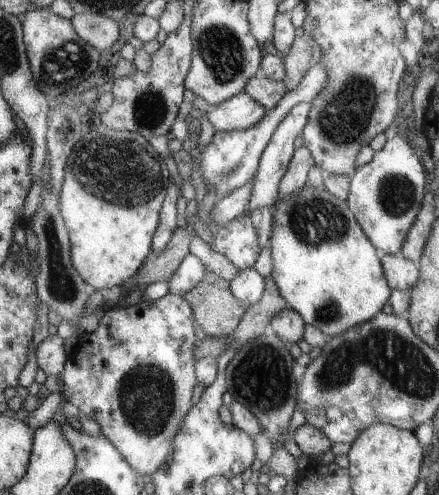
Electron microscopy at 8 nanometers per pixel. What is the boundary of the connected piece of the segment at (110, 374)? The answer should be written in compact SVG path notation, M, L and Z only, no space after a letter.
M166 293L162 298L150 302L139 301L128 308L114 308L108 310L100 319L99 327L92 333L83 332L73 354L69 357L68 364L62 373L62 388L67 394L69 401L76 404L82 412L95 419L100 425L102 434L108 437L123 452L128 464L136 472L152 475L163 466L174 450L175 436L182 430L187 415L190 414L192 406L192 394L196 386L196 364L197 357L194 356L194 309L191 307L186 296Z

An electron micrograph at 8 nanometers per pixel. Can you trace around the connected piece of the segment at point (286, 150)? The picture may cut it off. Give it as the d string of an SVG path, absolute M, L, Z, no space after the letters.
M303 101L302 103L296 104L283 123L276 128L275 133L271 136L271 143L267 145L267 149L263 153L262 160L259 164L259 172L255 175L254 186L252 186L252 196L250 196L250 200L248 200L248 206L246 206L244 214L250 216L256 208L272 208L275 204L281 177L287 172L290 160L295 152L294 141L301 135L302 130L306 127L307 115L311 110L311 102L312 101Z

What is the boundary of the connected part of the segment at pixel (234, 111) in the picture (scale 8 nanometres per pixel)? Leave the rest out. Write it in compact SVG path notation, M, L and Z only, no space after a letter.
M242 90L231 99L213 106L208 112L208 117L217 130L237 130L248 128L250 124L260 121L265 116L266 110Z

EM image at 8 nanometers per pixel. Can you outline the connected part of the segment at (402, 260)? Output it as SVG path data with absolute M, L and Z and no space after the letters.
M400 254L385 255L383 259L384 273L387 274L388 285L393 290L412 289L419 278L420 264L410 261Z

